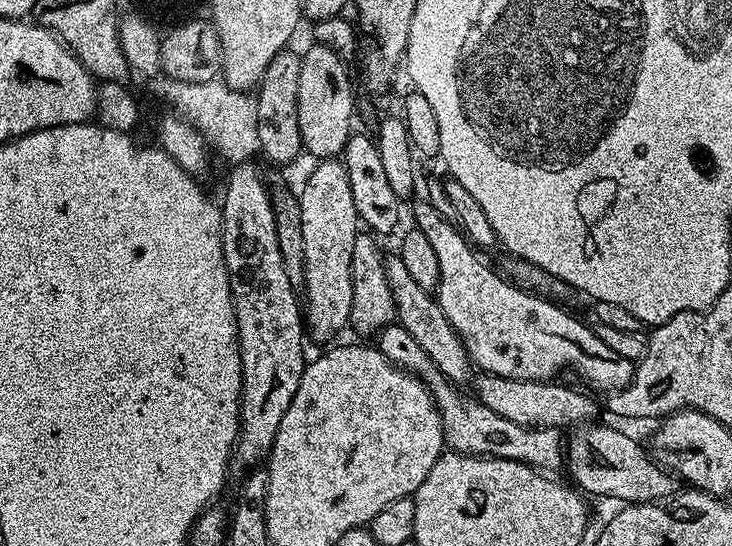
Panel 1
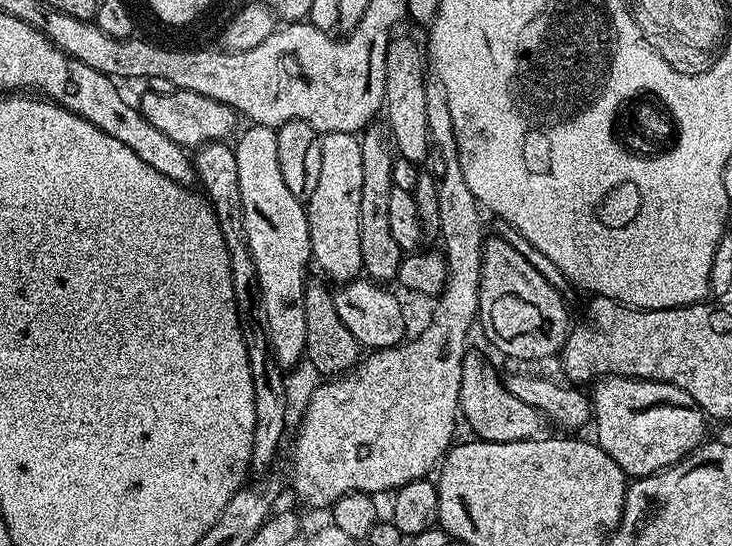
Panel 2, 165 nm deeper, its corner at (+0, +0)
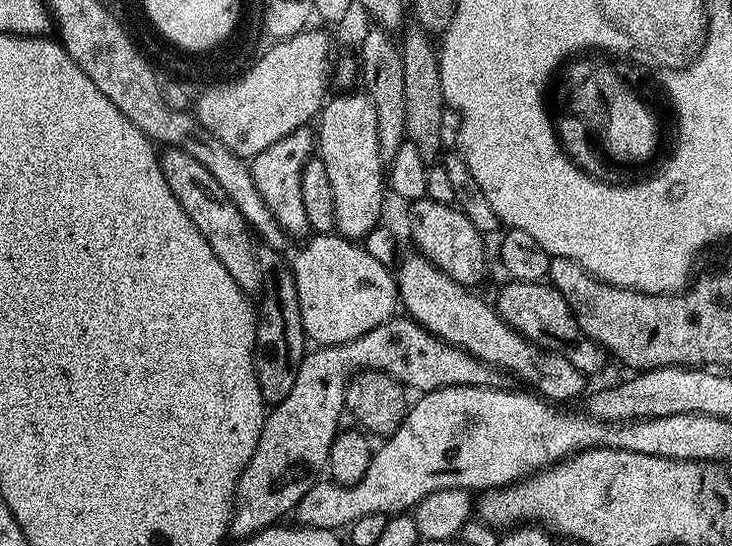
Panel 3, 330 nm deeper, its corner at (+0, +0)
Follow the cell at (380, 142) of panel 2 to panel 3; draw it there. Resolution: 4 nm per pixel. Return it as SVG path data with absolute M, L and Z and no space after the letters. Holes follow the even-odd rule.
M379 26L364 36L360 44L360 72L364 75L363 91L370 98L374 110L378 114L378 150L385 162L390 162L394 154L406 143L406 82L402 74L402 58L400 49L387 31Z

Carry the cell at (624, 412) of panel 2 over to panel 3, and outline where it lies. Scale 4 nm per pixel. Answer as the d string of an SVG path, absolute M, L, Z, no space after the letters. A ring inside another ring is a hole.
M411 255L399 261L394 279L403 311L417 324L434 333L439 340L456 344L470 355L477 356L483 364L490 364L504 374L513 372L518 379L529 384L525 384L529 389L535 390L549 402L557 399L556 392L576 396L583 390L586 376L571 364L567 355L547 352L550 351L547 347L532 343L508 325L491 303L488 305L486 301L479 300L472 293L475 291L451 280L425 256Z

